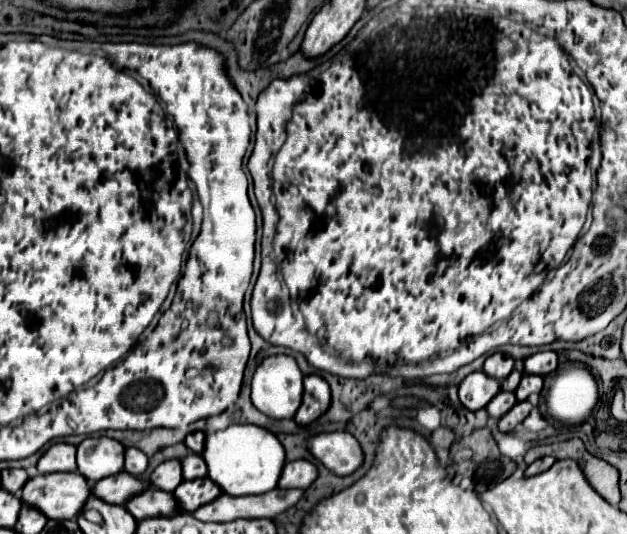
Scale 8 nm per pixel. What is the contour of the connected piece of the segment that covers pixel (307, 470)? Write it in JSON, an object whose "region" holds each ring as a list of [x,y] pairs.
{"region":[[[296,460],[296,462],[286,462],[284,470],[280,474],[278,488],[308,488],[316,480],[318,472],[316,466],[308,460]]]}

